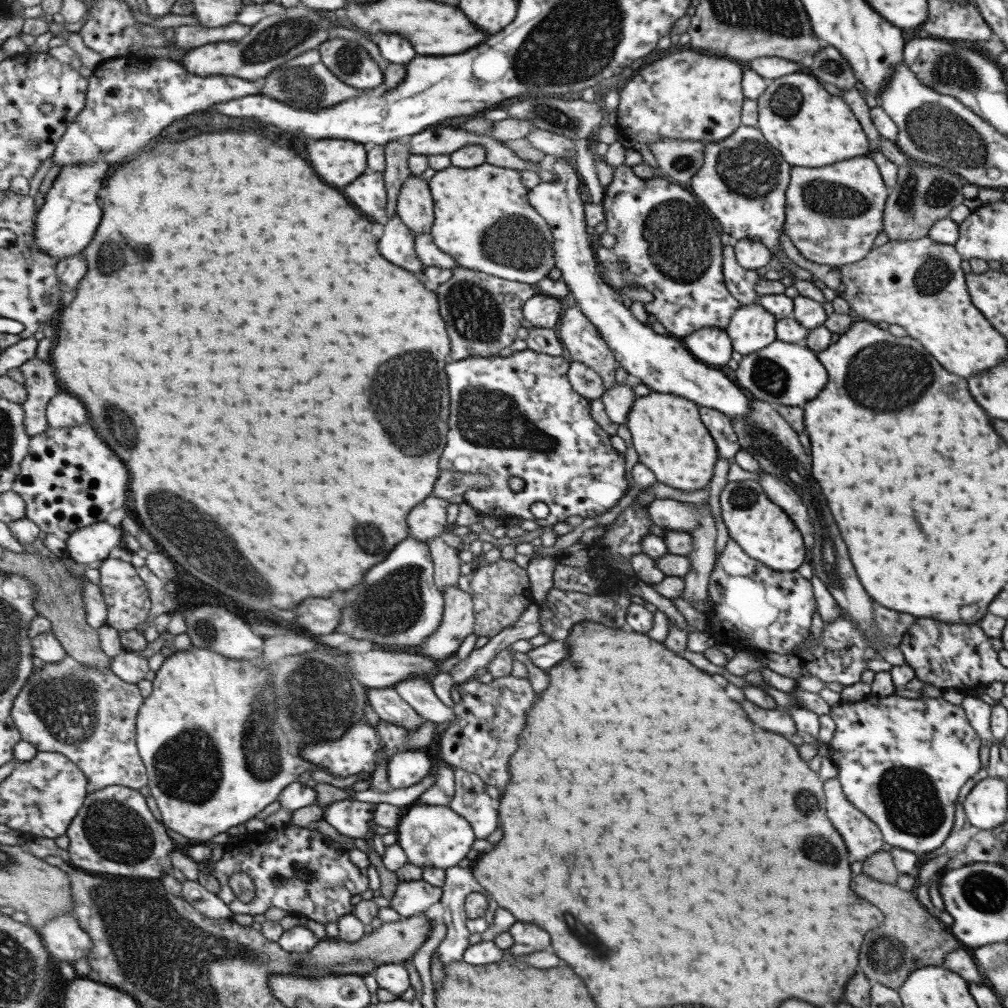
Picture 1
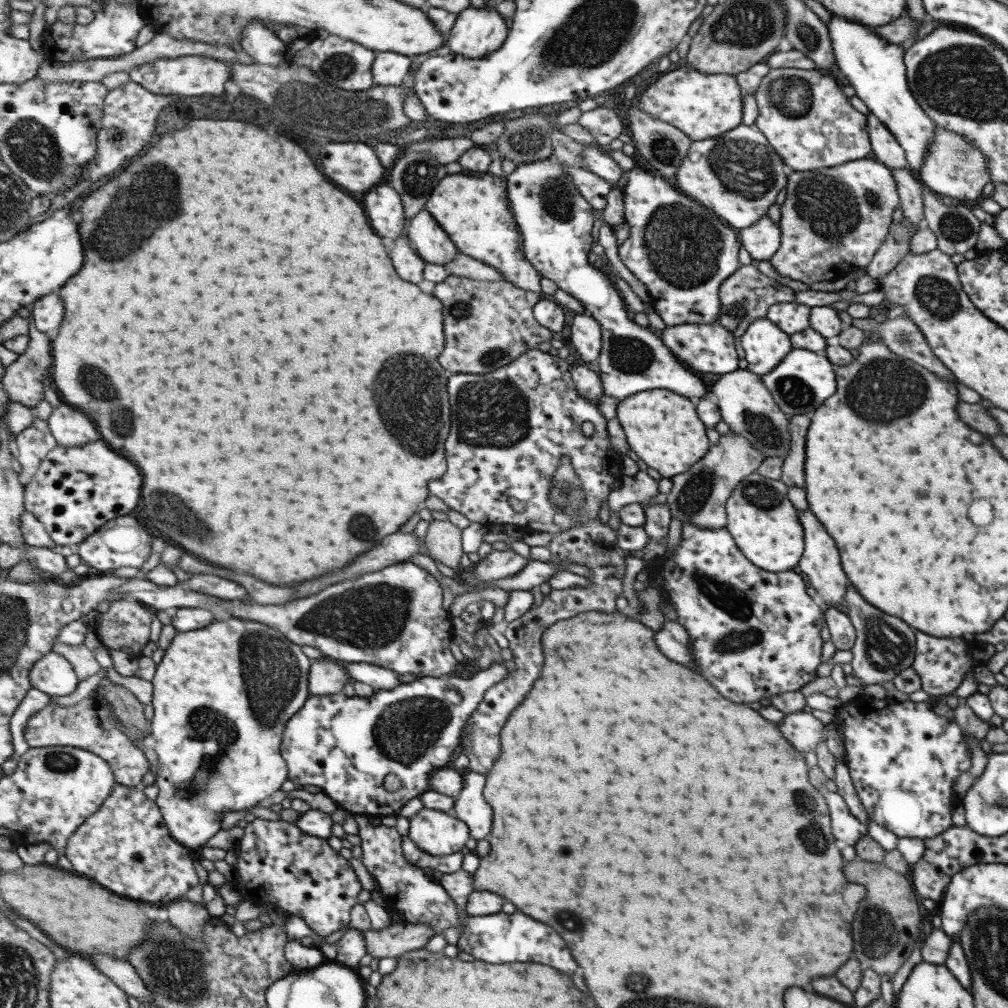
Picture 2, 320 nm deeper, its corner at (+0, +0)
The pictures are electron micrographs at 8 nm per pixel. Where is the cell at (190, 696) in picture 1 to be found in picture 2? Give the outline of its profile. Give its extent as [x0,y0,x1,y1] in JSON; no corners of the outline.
[149,614,313,851]

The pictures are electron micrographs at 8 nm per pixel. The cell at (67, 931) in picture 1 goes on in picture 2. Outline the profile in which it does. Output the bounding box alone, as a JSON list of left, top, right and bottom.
[93,954,153,1003]

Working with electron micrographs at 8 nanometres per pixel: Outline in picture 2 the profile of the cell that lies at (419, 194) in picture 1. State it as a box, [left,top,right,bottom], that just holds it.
[406,208,460,267]

